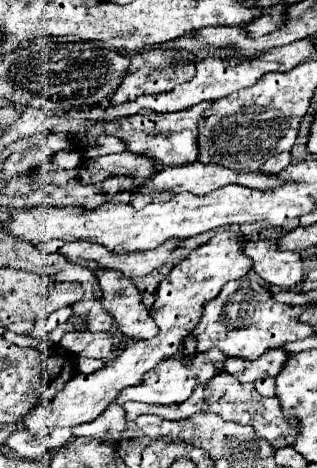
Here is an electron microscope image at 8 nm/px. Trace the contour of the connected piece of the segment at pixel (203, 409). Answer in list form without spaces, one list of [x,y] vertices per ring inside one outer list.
[[[230,373],[214,375],[214,379],[210,379],[210,383],[198,385],[194,389],[194,393],[190,395],[190,399],[186,399],[184,403],[158,406],[128,402],[123,405],[123,409],[126,409],[127,421],[134,421],[134,419],[143,414],[158,415],[164,417],[164,419],[176,419],[176,421],[180,421],[180,419],[192,417],[196,413],[216,413],[216,415],[222,415],[222,419],[226,419],[226,421],[234,421],[234,423],[240,423],[240,425],[254,427],[256,437],[266,439],[274,449],[294,445],[294,439],[298,437],[298,419],[294,419],[294,417],[288,419],[276,397],[262,397],[254,389],[252,383],[240,383]]]

